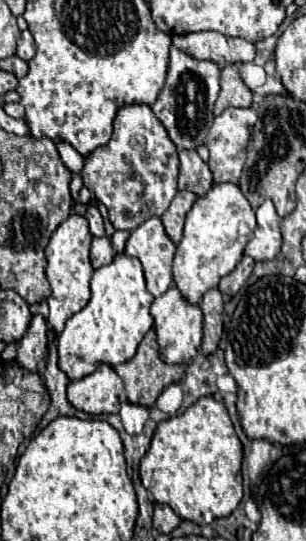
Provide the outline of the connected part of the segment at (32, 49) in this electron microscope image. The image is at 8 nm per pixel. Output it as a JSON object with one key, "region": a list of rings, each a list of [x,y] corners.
{"region":[[[24,30],[20,40],[18,40],[18,50],[16,54],[22,58],[22,60],[32,60],[34,54],[36,54],[36,44],[34,44],[34,38],[30,34],[30,30]]]}

